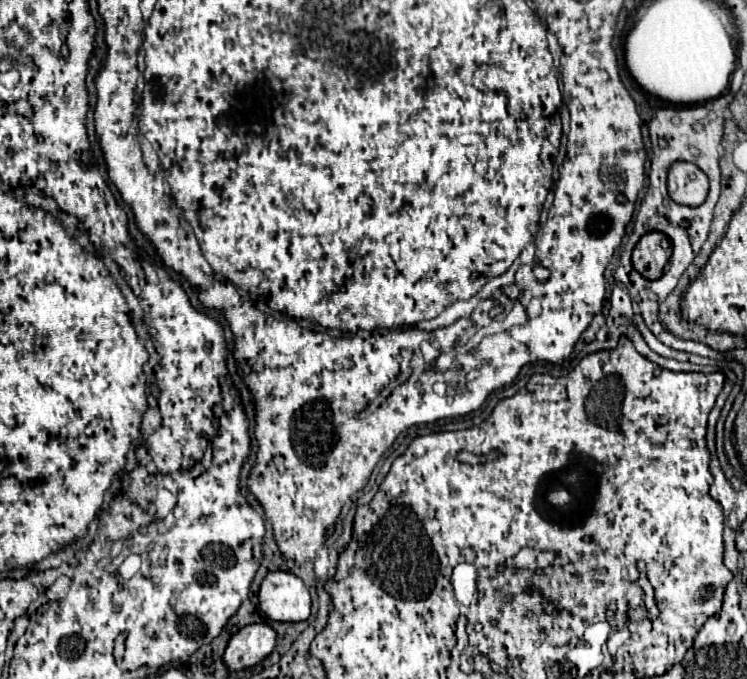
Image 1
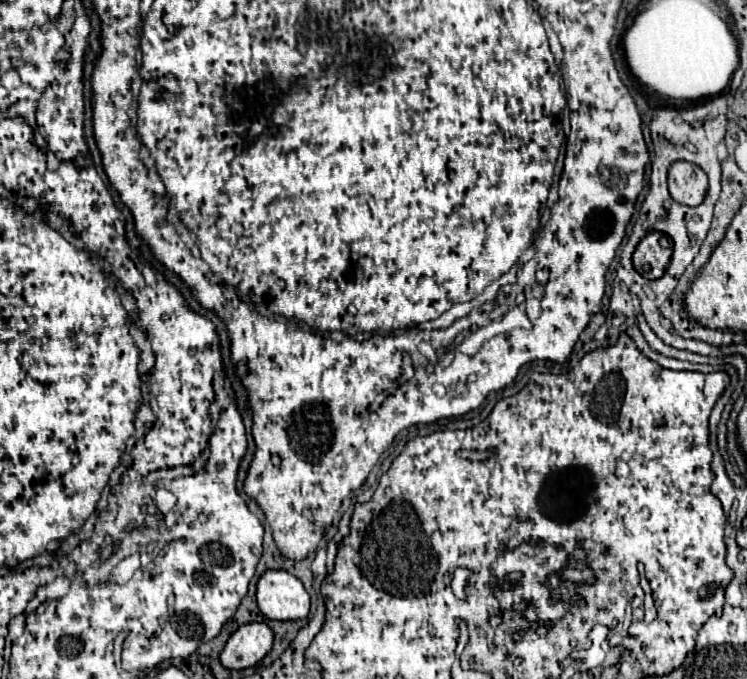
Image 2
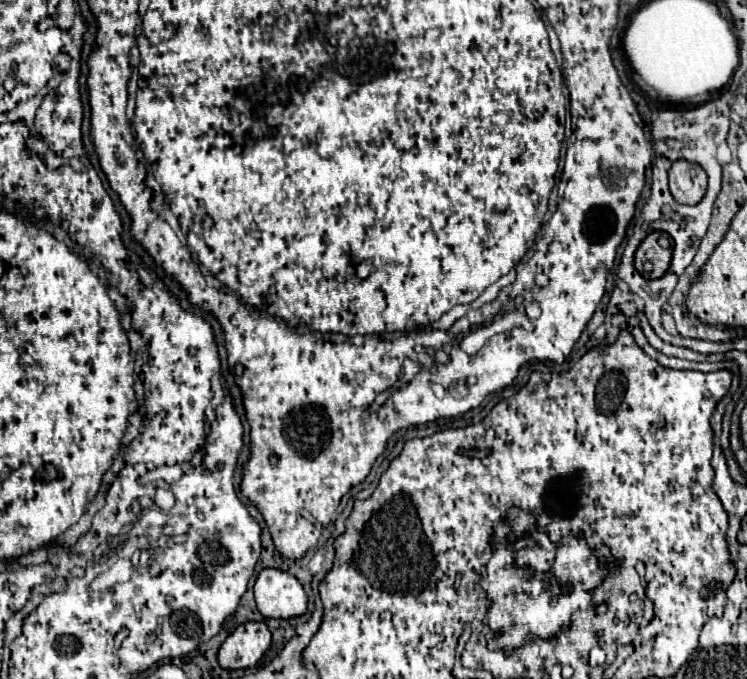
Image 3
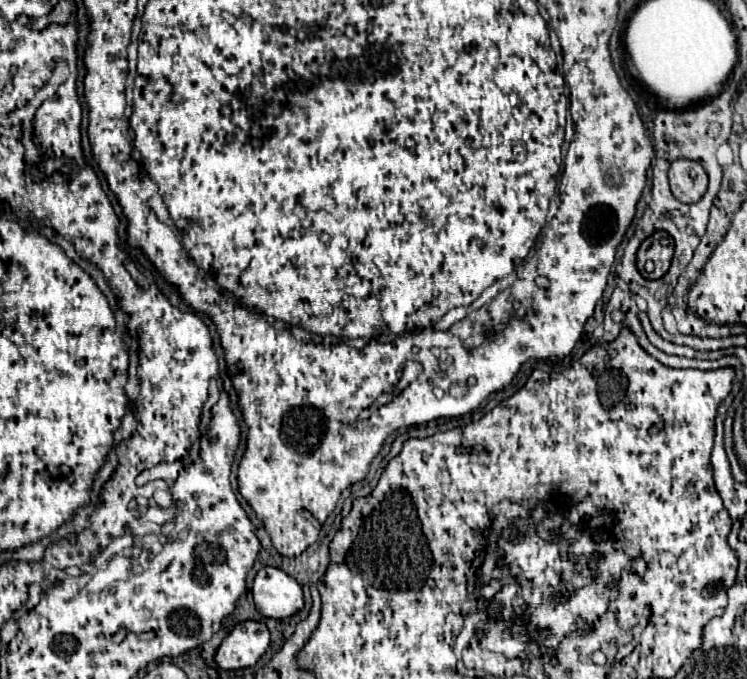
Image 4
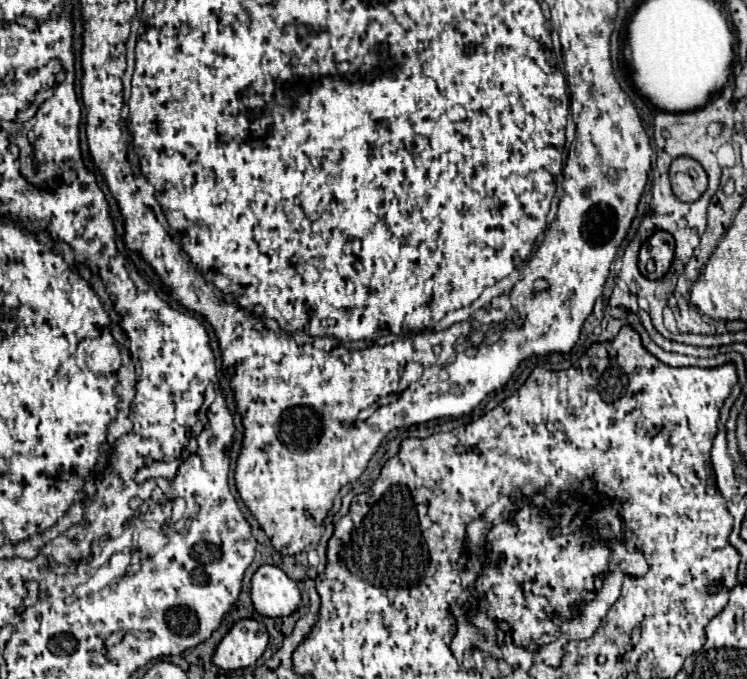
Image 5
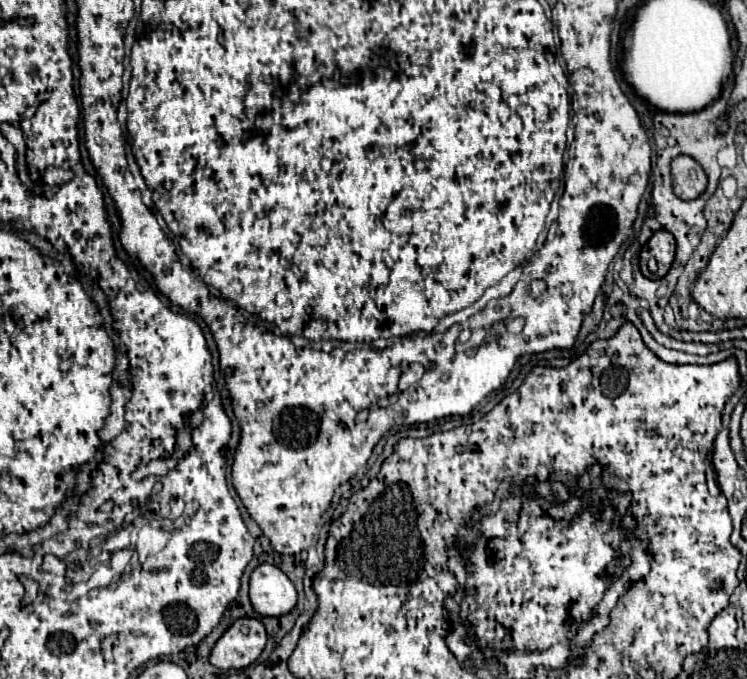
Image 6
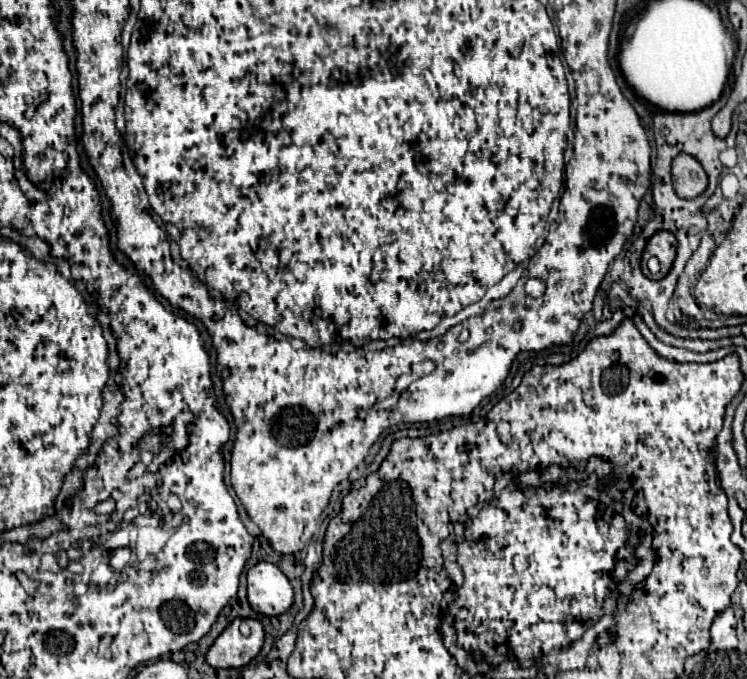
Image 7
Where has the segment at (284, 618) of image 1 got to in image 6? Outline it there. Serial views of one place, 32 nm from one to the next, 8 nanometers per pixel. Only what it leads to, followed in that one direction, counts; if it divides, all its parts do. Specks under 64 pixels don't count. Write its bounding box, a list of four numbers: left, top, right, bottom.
[250,564,296,616]

